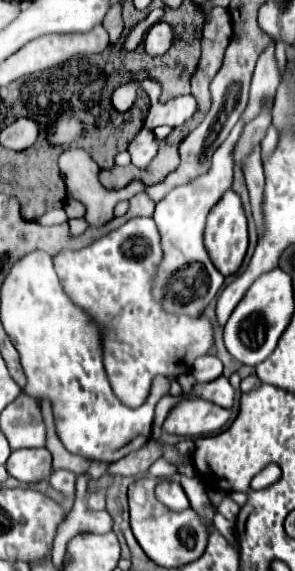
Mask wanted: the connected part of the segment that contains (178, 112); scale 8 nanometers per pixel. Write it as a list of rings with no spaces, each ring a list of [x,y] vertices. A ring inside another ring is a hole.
[[[191,95],[175,97],[165,104],[160,103],[159,98],[154,102],[150,101],[149,113],[144,121],[144,127],[150,130],[161,125],[176,127],[186,118],[190,118],[197,107],[197,103]]]

